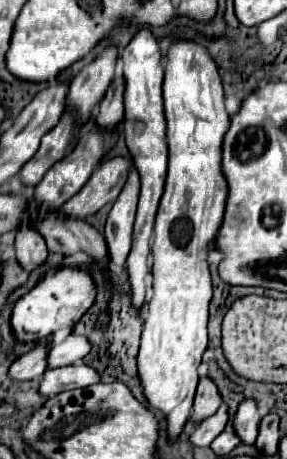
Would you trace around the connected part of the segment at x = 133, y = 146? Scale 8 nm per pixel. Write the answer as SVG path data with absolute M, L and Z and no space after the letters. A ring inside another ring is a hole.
M148 28L138 30L128 46L122 52L124 62L124 78L126 78L126 144L130 148L130 154L134 156L134 162L140 172L140 202L138 212L134 220L134 232L132 232L132 248L126 258L126 272L130 282L130 300L132 306L140 312L146 304L146 280L150 274L150 242L154 232L154 216L158 210L158 202L162 198L164 180L166 180L166 160L168 160L168 146L166 146L166 120L164 120L164 108L162 108L162 54L160 48Z

